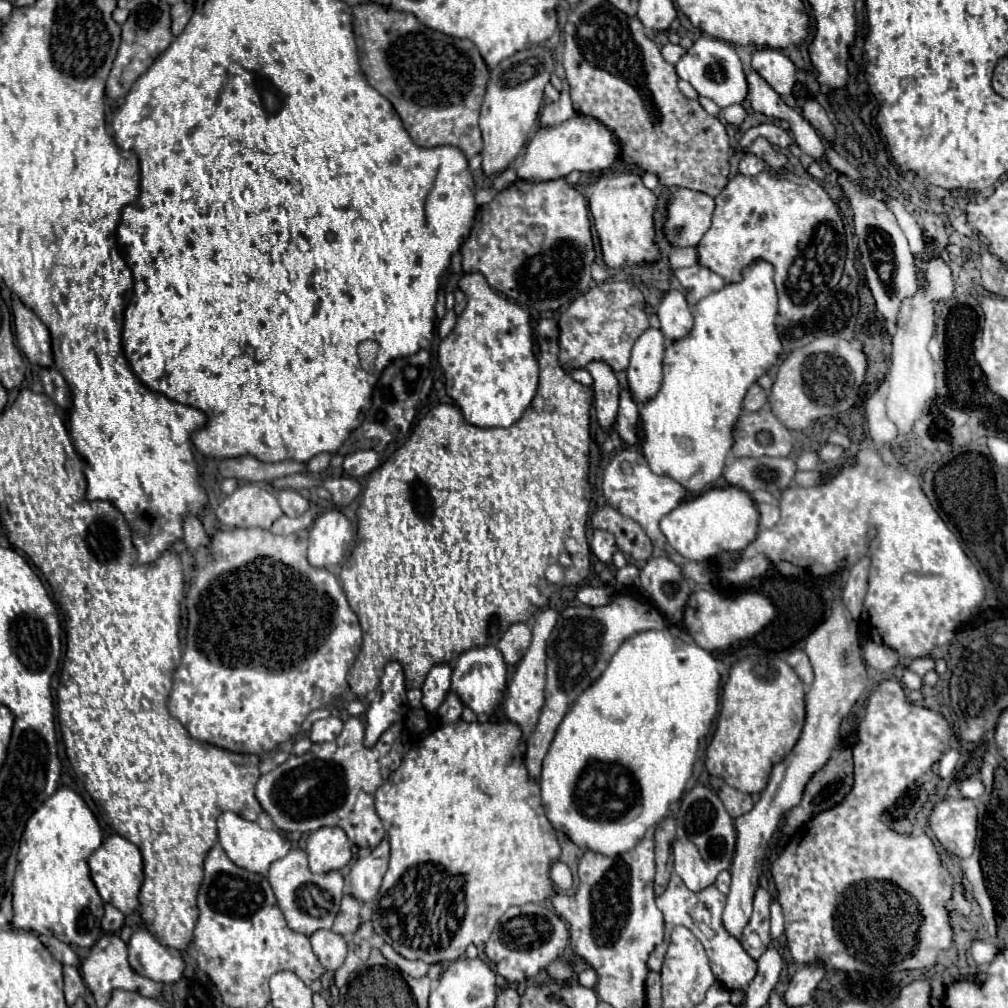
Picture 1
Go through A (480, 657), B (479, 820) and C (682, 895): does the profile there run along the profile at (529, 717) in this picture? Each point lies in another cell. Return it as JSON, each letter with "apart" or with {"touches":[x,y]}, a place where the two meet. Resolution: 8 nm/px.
{"A":{"touches":[505,692]},"B":{"touches":[518,725]},"C":"apart"}

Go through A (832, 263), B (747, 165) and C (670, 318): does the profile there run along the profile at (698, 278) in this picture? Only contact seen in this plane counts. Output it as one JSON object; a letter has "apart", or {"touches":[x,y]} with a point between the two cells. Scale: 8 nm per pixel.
{"A":{"touches":[712,271]},"B":"apart","C":{"touches":[685,296]}}

